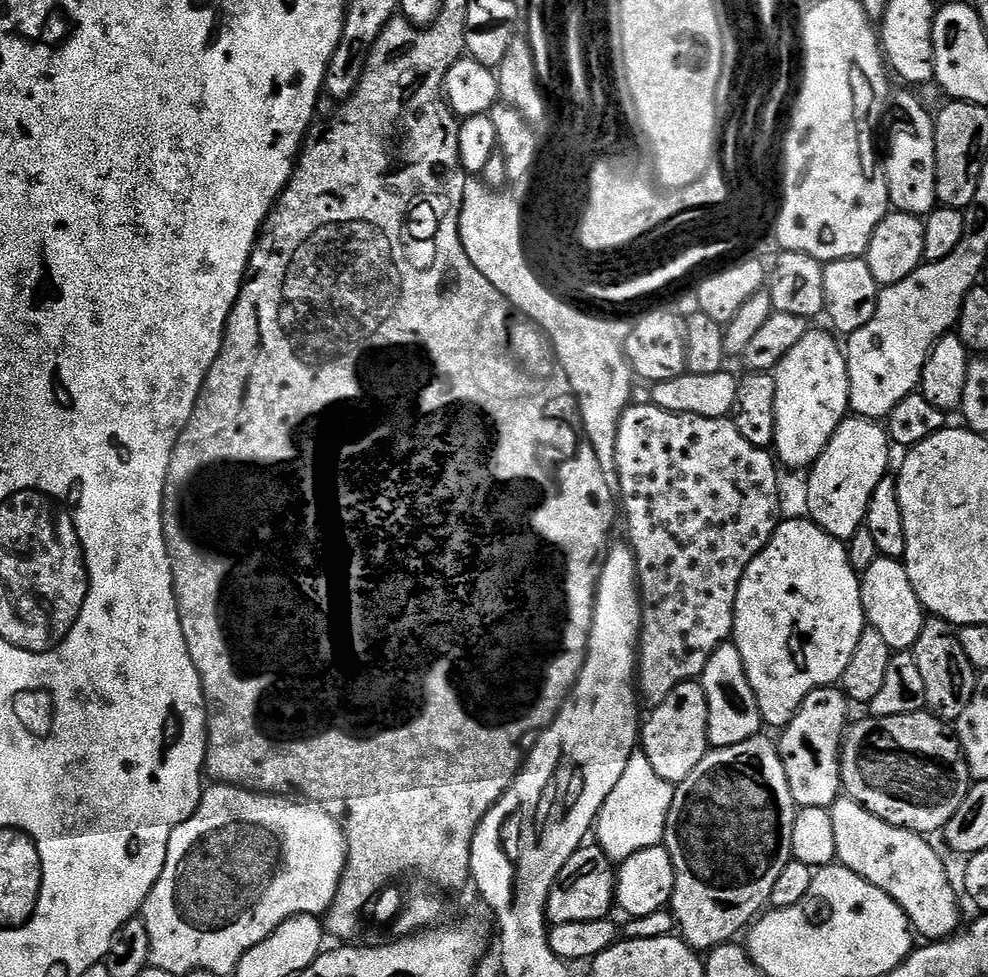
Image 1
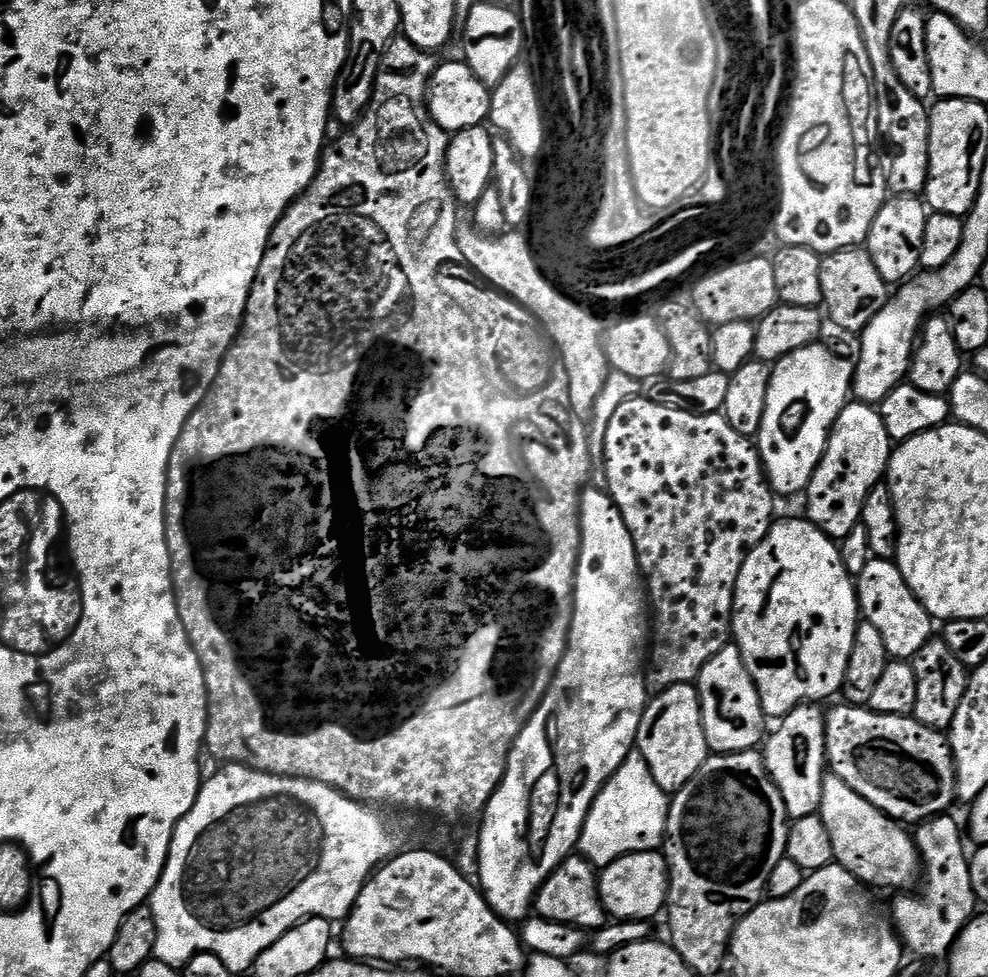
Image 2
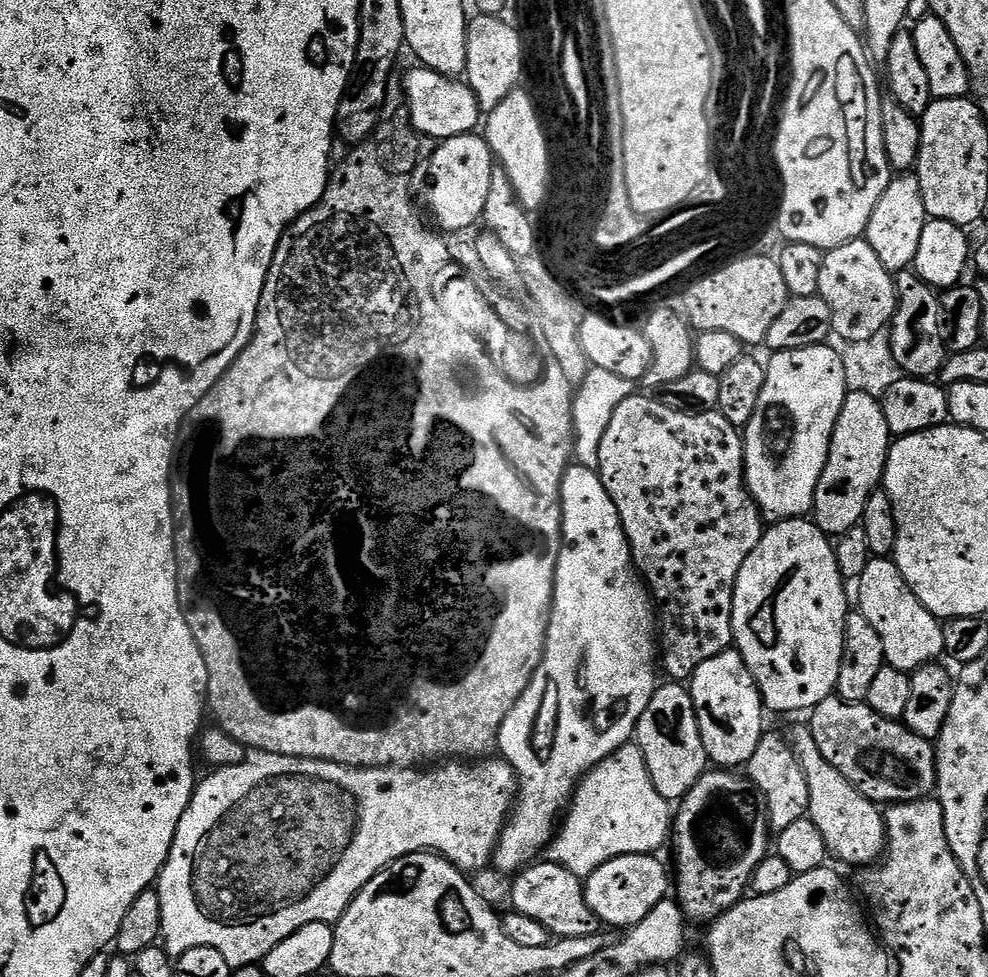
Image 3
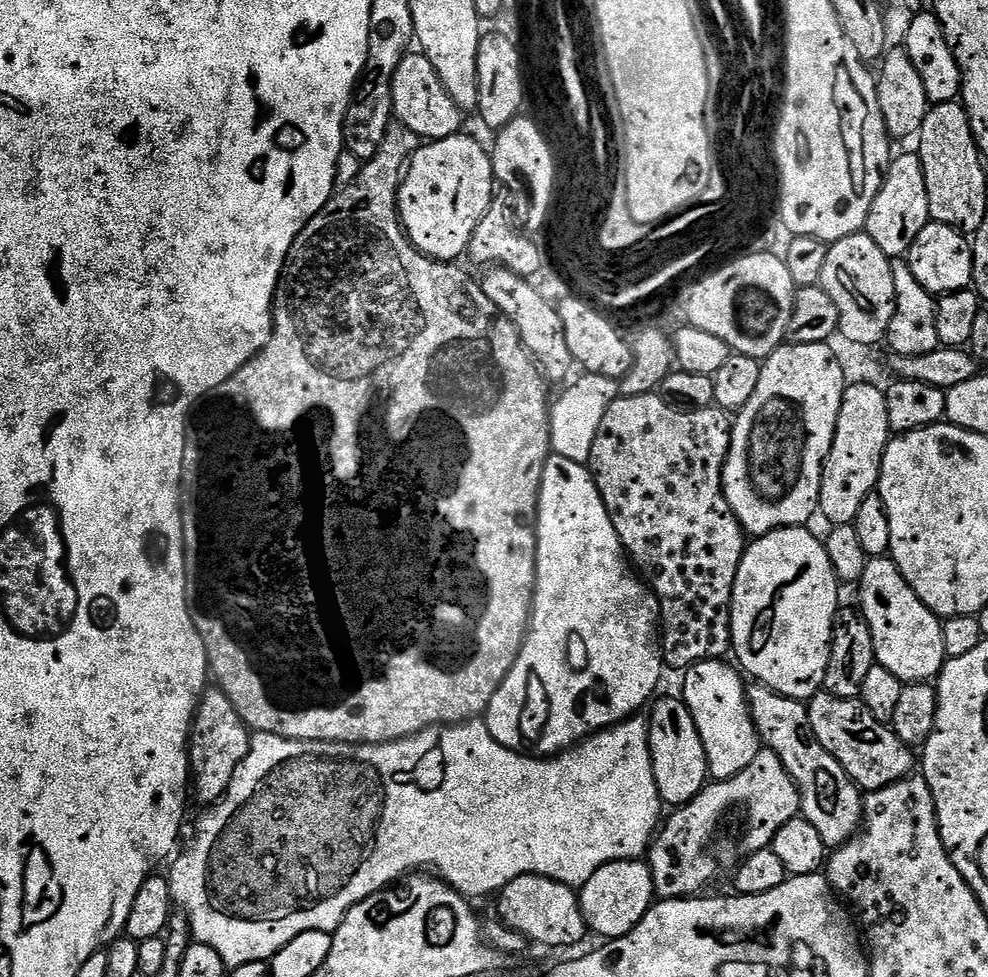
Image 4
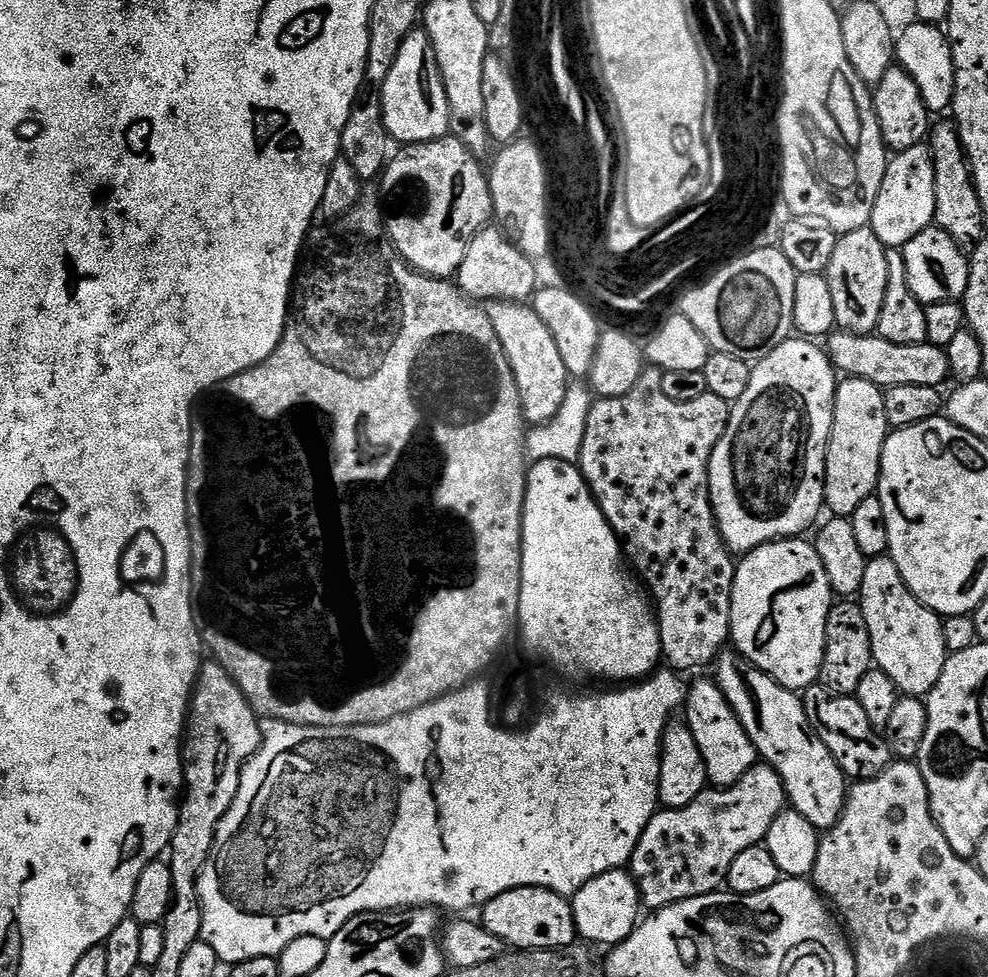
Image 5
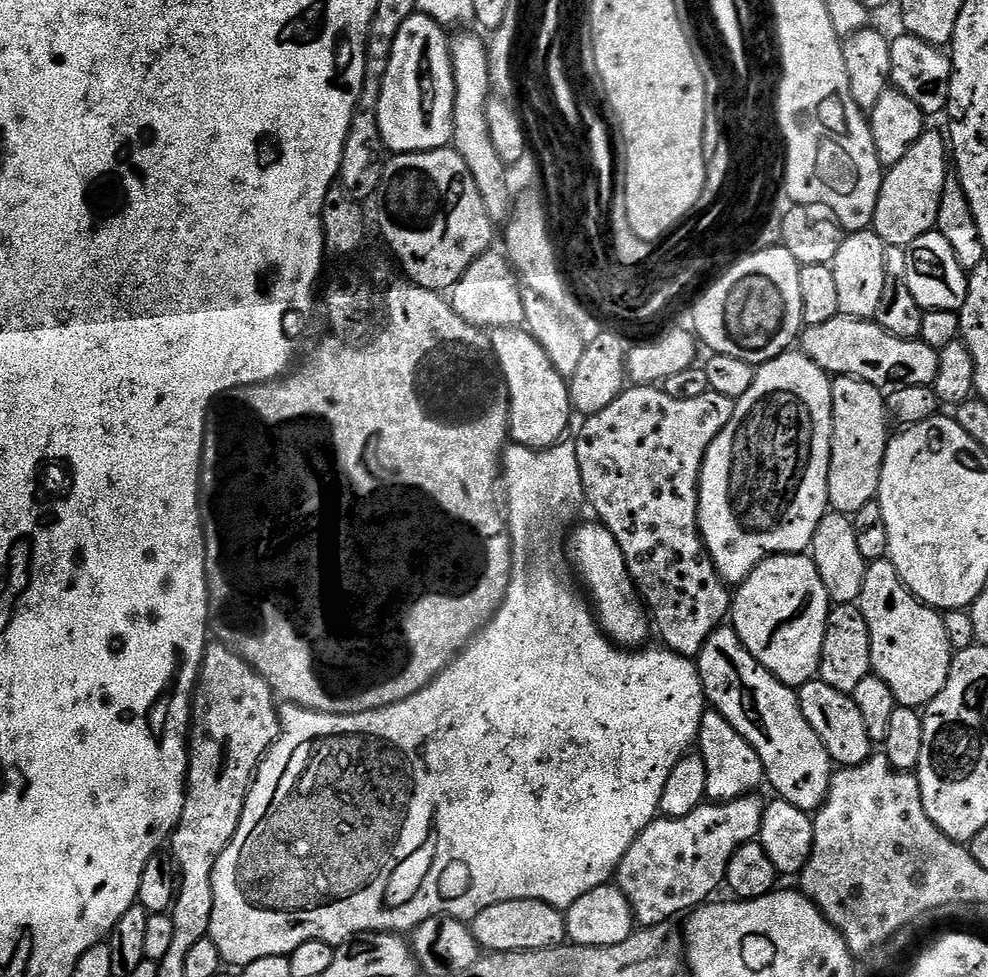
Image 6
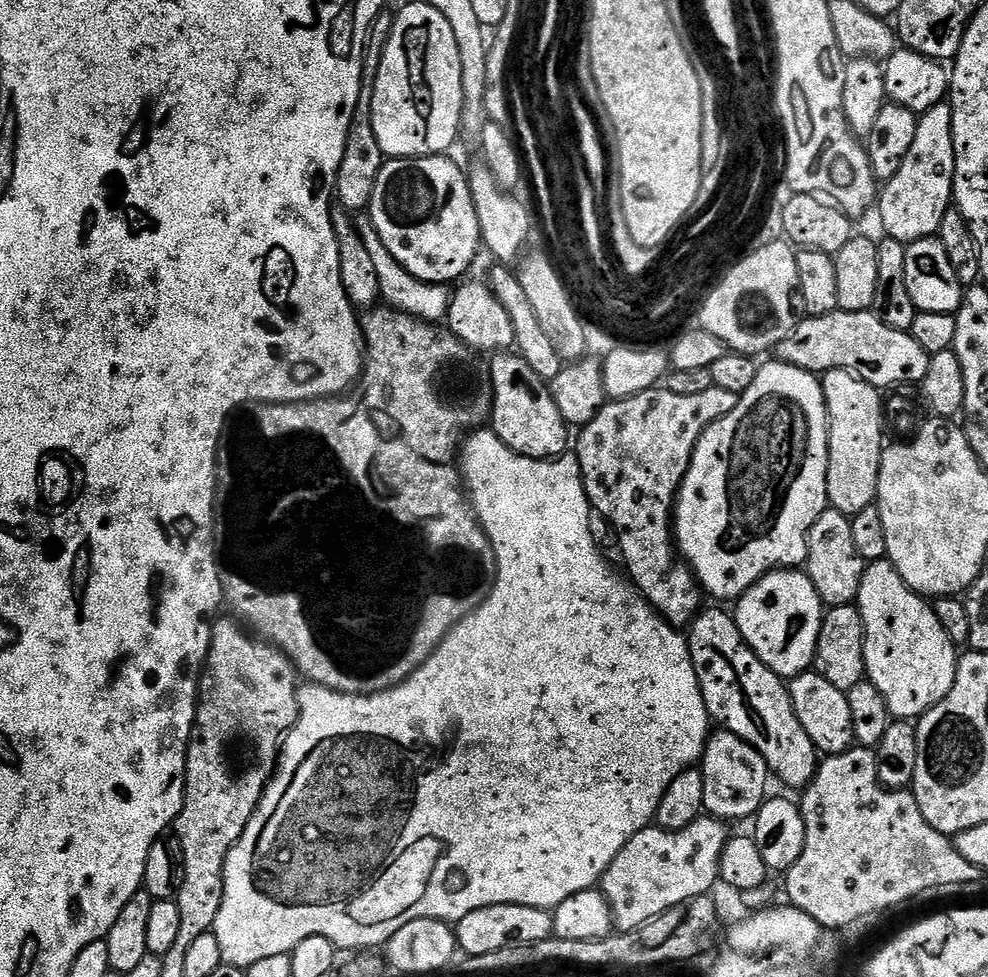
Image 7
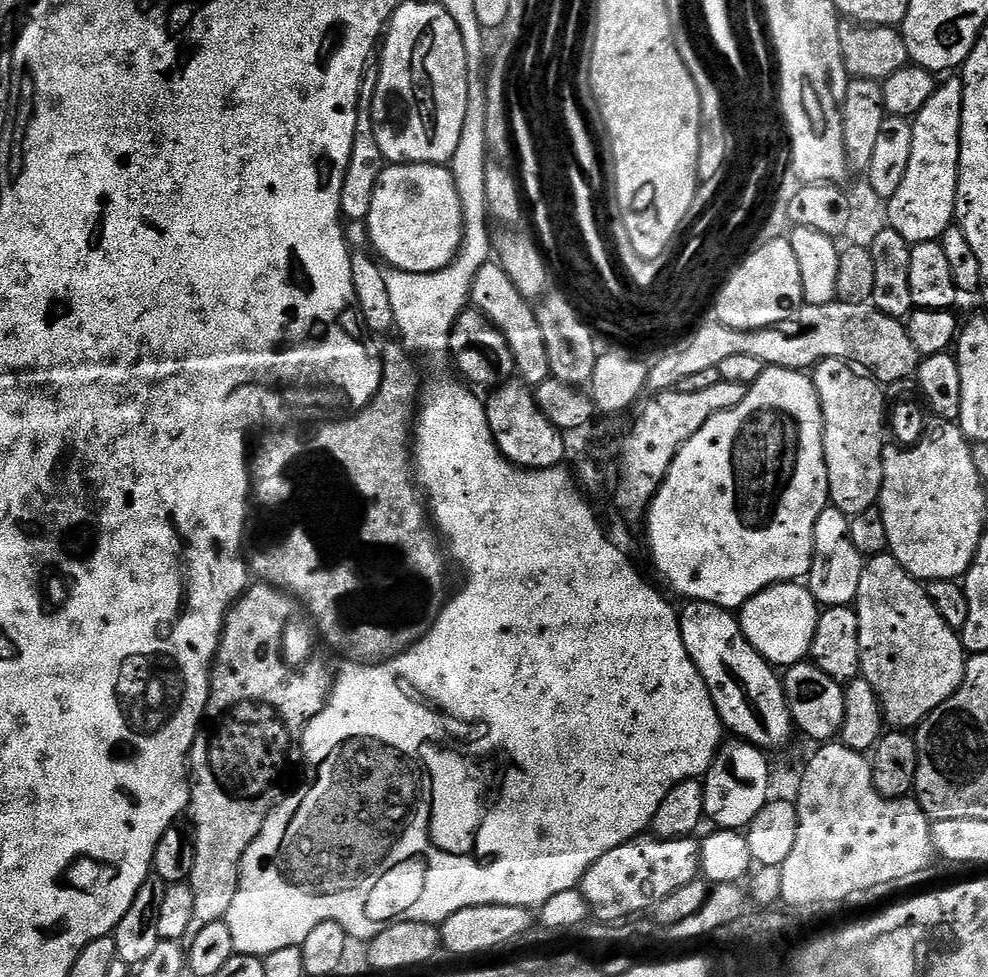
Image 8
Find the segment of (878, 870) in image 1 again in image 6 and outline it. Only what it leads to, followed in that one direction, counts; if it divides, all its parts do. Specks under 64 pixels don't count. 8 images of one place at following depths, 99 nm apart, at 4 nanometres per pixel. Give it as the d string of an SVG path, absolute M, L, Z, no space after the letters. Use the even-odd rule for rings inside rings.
M721 626L712 632L694 663L700 672L707 703L754 746L764 767L767 787L772 787L779 799L798 806L803 812L812 814L821 808L834 765L826 746L822 746L822 738L806 722L799 695L757 662L731 626Z

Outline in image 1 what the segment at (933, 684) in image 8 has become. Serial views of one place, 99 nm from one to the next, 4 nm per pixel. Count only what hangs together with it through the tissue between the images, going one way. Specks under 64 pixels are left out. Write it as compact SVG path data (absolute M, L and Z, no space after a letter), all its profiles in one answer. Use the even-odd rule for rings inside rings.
M877 555L876 560L870 562L870 566L860 576L860 597L867 627L878 630L886 646L894 650L915 649L918 634L922 634L926 609L920 603L901 561L892 560L889 556Z

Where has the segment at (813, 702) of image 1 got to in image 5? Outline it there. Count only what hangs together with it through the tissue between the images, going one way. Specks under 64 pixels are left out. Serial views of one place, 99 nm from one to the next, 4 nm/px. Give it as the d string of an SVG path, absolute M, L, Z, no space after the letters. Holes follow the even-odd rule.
M758 762L728 788L709 786L685 808L664 808L657 811L650 818L646 830L642 830L642 838L638 838L638 846L630 861L630 875L640 891L641 905L645 909L655 910L677 904L686 898L698 898L702 894L717 891L728 879L730 862L734 862L734 858L738 858L742 850L763 844L770 826L774 826L774 818L785 811L788 803L782 778L770 765Z

